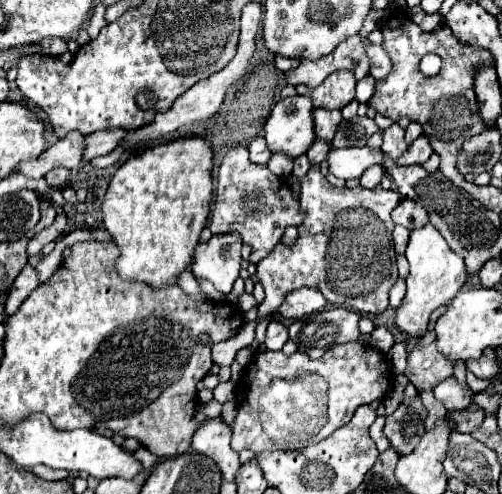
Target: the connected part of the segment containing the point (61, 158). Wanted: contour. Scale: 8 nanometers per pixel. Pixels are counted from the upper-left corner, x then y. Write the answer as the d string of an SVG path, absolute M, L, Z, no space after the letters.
M70 131L64 139L46 149L38 159L22 163L20 173L30 179L40 179L54 167L76 169L76 165L80 165L80 161L84 159L84 149L86 135L82 135L80 131Z

